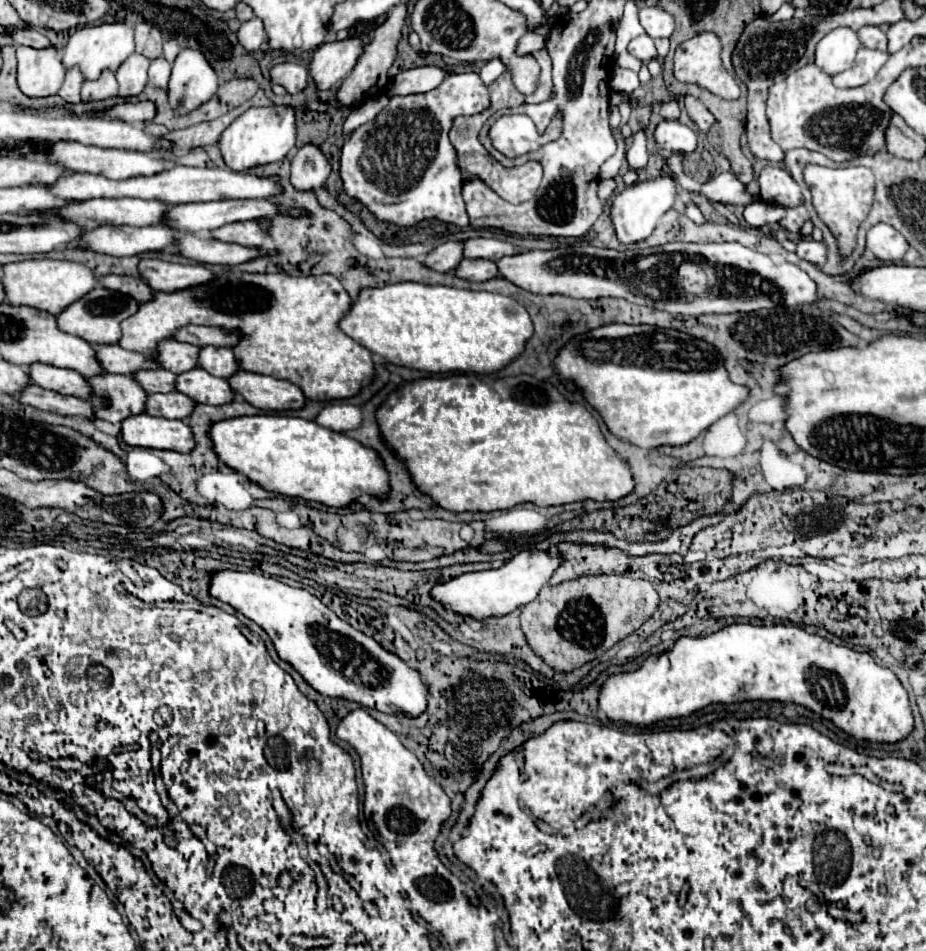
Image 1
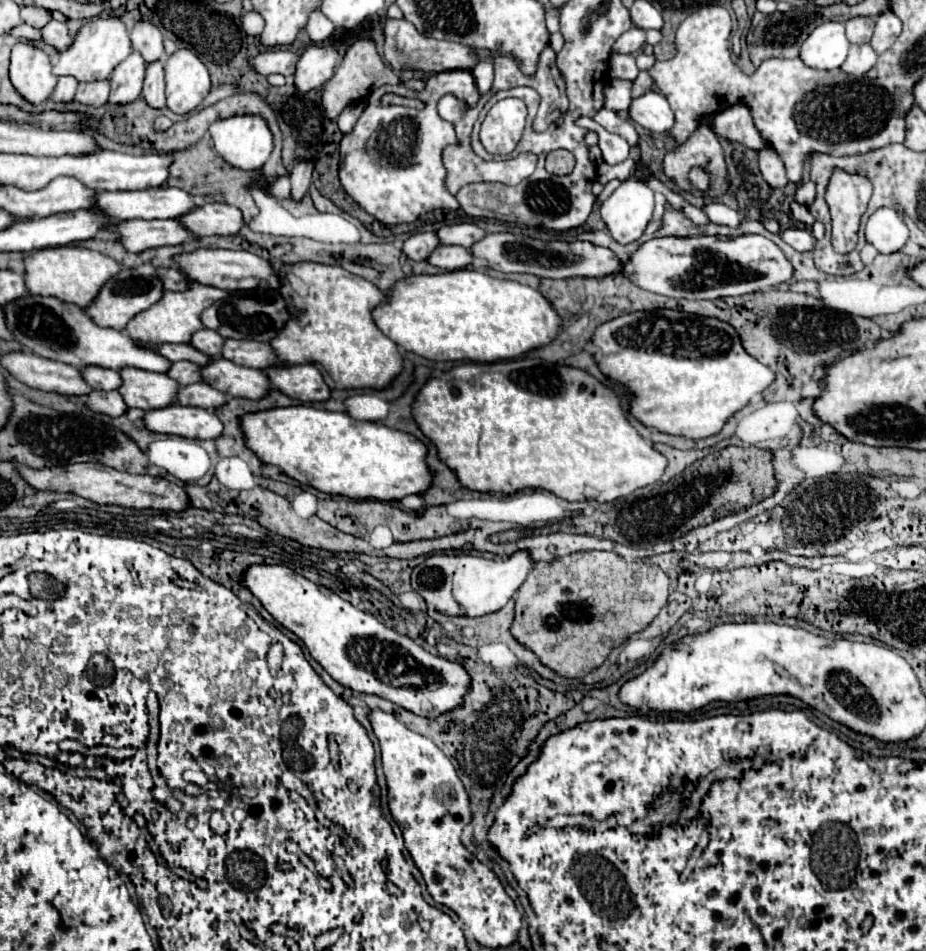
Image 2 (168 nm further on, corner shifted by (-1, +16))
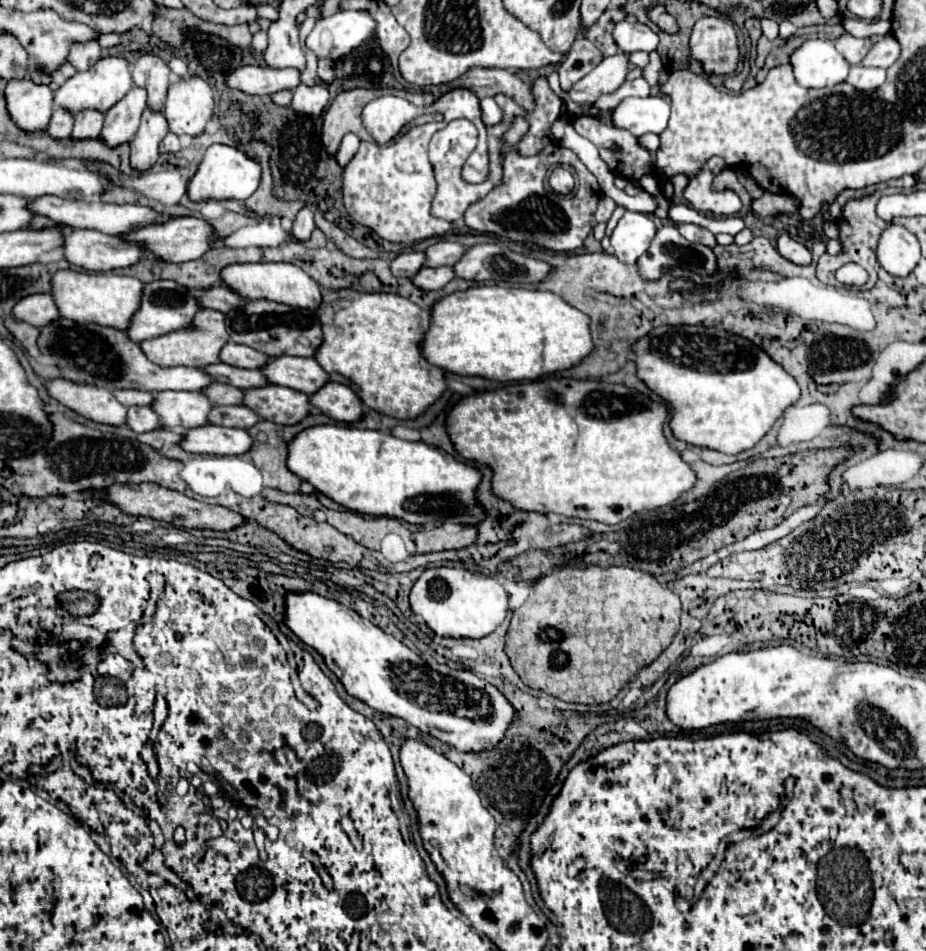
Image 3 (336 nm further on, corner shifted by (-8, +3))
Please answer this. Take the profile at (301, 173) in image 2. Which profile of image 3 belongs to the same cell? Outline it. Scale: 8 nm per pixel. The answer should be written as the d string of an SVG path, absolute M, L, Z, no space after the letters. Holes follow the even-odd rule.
M303 207L297 215L297 219L293 221L293 229L291 229L291 235L297 239L297 241L309 241L311 237L311 231L315 229L315 223L313 223L313 213L309 207Z

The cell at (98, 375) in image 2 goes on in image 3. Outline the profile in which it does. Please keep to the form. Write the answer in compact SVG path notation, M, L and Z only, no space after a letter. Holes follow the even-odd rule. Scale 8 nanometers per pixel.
M121 389L121 391L113 391L117 401L121 401L125 407L131 405L151 405L155 395L149 391L135 391L135 389Z

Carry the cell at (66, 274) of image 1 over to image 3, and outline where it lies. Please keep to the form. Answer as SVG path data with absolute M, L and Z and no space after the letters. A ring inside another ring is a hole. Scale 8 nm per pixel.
M65 269L65 271L57 271L57 277L53 277L53 299L57 301L59 313L65 319L77 323L97 323L125 331L131 325L131 319L141 305L143 287L145 285L139 279L129 275L77 273Z

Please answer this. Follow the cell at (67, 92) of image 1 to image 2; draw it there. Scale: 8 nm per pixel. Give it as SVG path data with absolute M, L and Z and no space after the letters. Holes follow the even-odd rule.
M62 76L52 92L52 98L56 102L70 102L76 94L76 86L78 86L78 80L74 76Z

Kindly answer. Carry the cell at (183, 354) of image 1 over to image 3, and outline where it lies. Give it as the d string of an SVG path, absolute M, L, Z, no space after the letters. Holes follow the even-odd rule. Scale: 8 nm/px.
M229 341L225 345L225 349L221 349L221 361L227 365L235 365L235 367L245 367L245 369L261 369L265 367L269 361L273 361L273 357L247 347L247 345L239 345Z

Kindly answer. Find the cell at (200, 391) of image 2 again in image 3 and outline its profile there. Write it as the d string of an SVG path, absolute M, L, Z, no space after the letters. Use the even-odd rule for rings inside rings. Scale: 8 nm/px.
M229 405L229 407L213 407L209 413L209 421L213 425L225 425L225 427L237 427L237 429L251 429L255 423L261 421L261 417L251 411L245 405Z

